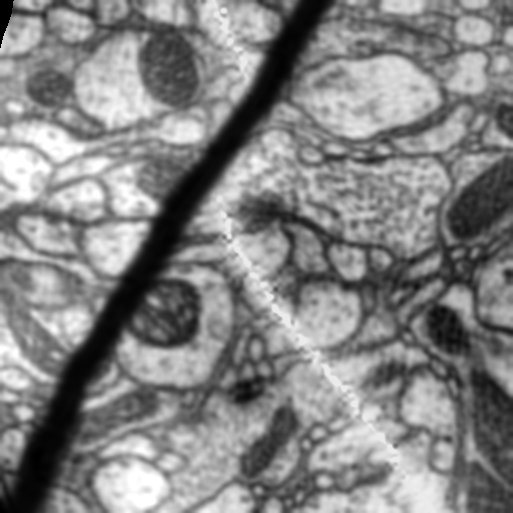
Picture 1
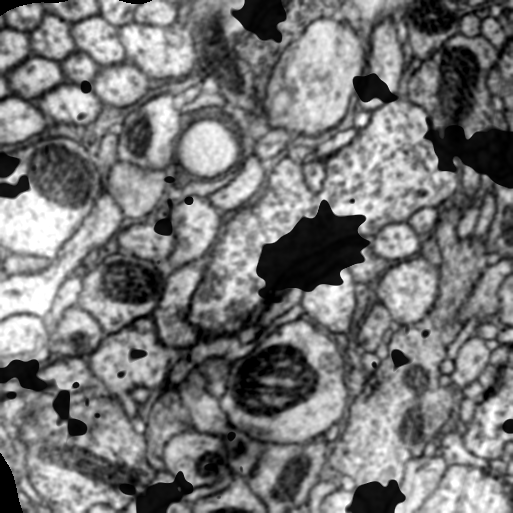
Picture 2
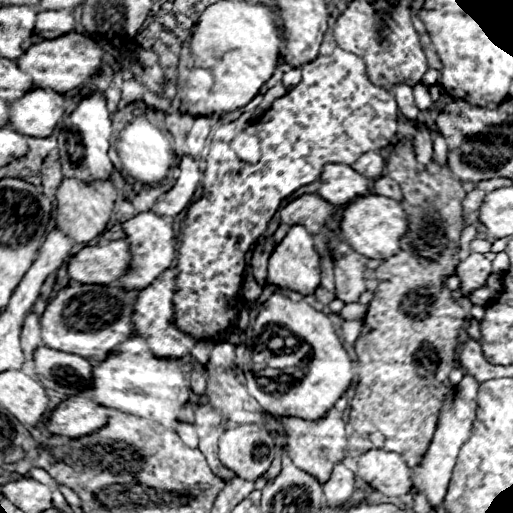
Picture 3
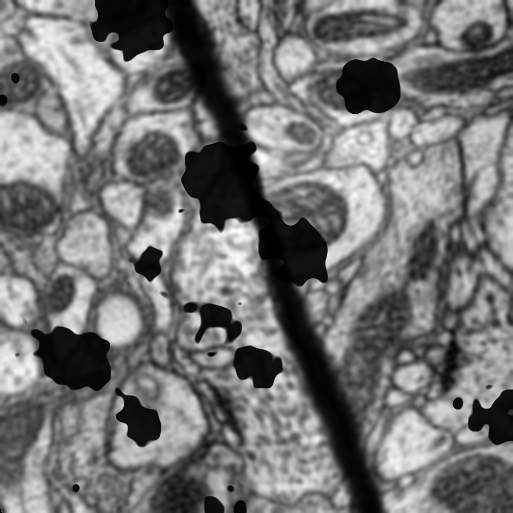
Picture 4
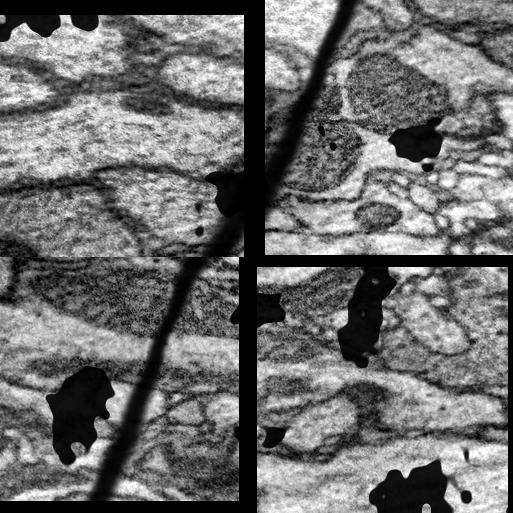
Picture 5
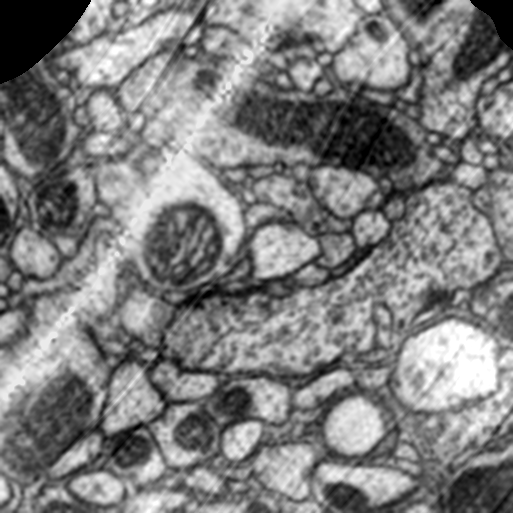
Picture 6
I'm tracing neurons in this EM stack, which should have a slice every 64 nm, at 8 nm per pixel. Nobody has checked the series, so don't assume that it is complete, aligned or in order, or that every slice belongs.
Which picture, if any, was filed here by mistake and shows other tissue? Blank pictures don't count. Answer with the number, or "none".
5

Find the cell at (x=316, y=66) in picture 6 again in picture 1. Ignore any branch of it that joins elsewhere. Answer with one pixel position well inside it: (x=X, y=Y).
(x=350, y=448)

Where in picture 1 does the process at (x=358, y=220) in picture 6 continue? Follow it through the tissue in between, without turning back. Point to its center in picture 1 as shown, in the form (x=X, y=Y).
(x=350, y=261)

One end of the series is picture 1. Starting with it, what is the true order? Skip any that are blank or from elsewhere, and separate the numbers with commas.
1, 2, 3, 4, 6

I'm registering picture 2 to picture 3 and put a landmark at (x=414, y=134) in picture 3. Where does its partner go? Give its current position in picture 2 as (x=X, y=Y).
(x=469, y=194)

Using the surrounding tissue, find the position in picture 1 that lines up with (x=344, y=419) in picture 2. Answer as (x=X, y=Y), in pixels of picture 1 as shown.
(x=199, y=397)

